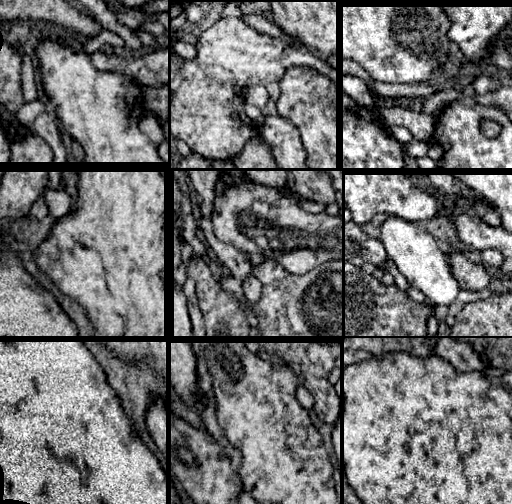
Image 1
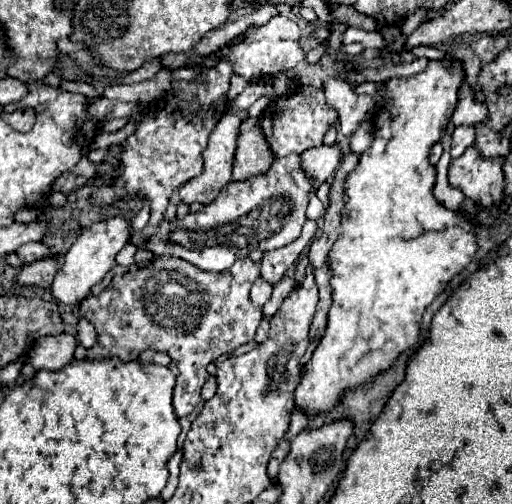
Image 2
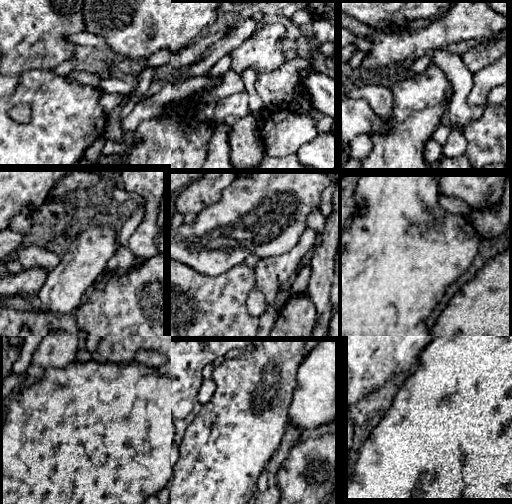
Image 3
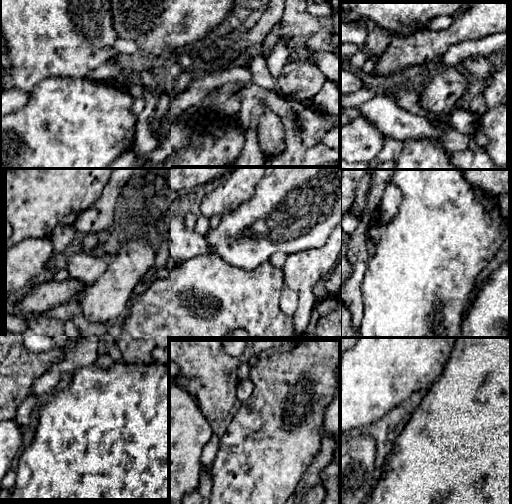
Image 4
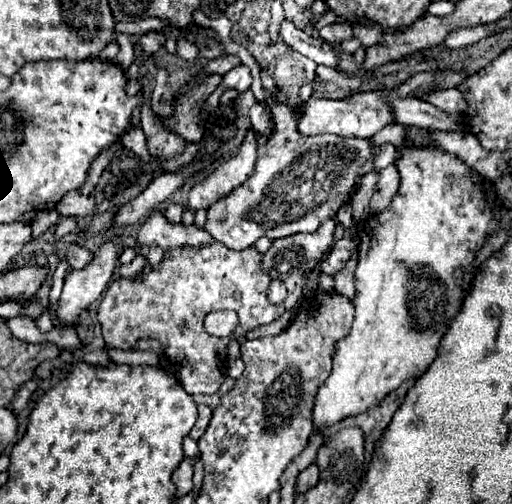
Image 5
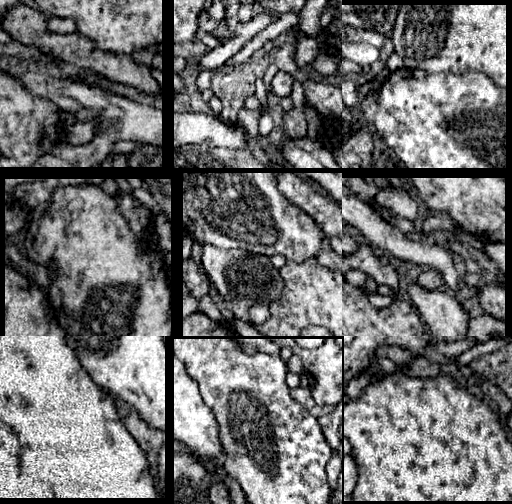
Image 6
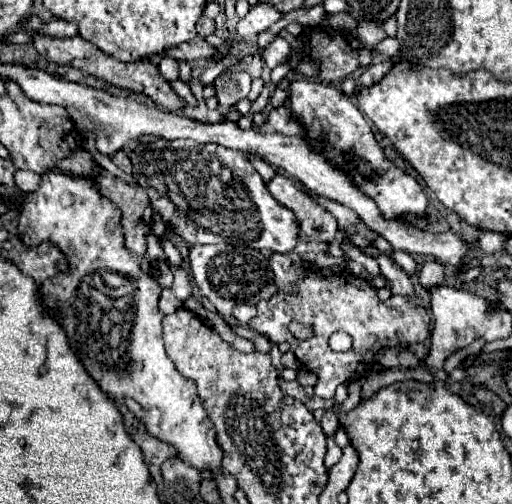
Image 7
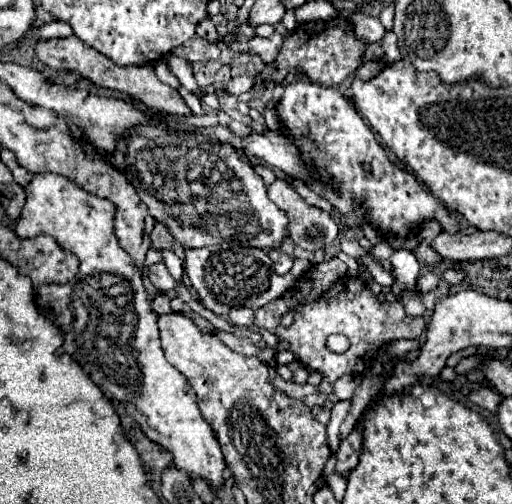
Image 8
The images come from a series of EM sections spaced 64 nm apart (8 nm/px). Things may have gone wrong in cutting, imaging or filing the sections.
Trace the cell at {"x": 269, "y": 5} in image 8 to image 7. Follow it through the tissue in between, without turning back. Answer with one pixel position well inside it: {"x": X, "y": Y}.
{"x": 259, "y": 18}

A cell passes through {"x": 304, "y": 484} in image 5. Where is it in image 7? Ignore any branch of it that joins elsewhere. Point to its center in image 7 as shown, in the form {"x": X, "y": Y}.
{"x": 209, "y": 492}

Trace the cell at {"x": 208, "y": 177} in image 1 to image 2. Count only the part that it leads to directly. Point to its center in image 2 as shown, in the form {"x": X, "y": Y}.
{"x": 318, "y": 164}

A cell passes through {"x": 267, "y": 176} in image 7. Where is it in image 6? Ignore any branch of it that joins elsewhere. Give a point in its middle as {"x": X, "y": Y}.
{"x": 248, "y": 118}

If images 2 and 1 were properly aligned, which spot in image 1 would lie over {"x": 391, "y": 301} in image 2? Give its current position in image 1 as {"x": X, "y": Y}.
{"x": 113, "y": 305}

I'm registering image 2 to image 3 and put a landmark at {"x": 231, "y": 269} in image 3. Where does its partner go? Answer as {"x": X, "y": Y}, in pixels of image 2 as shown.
{"x": 235, "y": 264}

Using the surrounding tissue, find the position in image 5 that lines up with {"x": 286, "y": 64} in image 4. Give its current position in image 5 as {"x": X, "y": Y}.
{"x": 279, "y": 54}

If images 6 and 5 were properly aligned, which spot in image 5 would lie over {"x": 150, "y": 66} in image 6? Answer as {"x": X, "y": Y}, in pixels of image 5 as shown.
{"x": 361, "y": 52}

